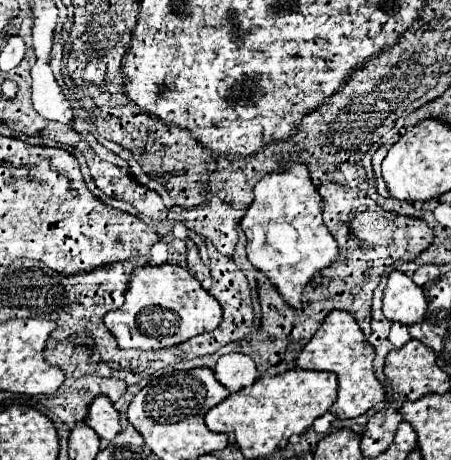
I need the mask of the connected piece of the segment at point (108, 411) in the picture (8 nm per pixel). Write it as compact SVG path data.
M97 396L93 400L85 424L91 426L97 432L97 436L103 440L113 440L121 432L119 414L107 396Z

